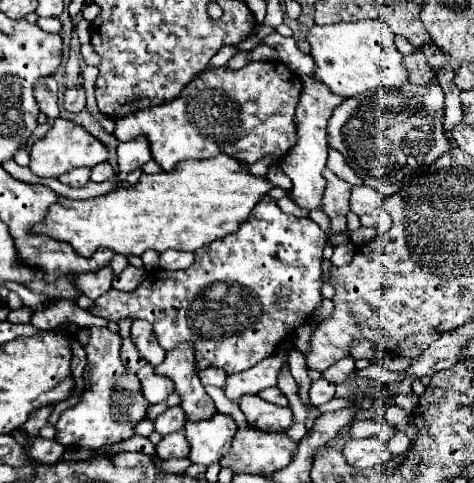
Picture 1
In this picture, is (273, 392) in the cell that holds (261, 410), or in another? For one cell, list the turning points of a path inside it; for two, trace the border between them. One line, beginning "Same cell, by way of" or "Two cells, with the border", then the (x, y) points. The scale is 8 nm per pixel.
Two cells, with the border (258, 394), (258, 397), (265, 399), (266, 401), (268, 401), (268, 403), (273, 403), (274, 405), (279, 405), (280, 407), (289, 407)

